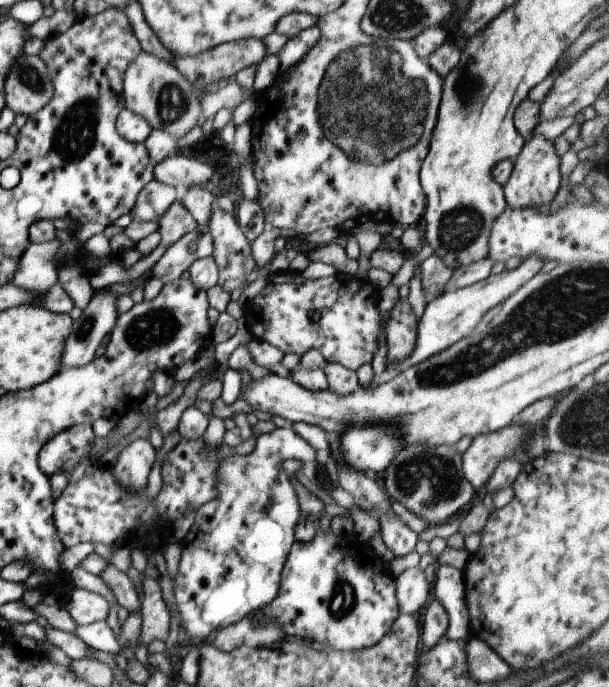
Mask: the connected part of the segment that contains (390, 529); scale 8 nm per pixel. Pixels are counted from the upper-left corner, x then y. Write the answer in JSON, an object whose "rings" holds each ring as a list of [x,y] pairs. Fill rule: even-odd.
{"rings":[[[396,514],[378,518],[381,522],[381,536],[384,544],[395,556],[406,556],[414,551],[417,534],[412,532]]]}

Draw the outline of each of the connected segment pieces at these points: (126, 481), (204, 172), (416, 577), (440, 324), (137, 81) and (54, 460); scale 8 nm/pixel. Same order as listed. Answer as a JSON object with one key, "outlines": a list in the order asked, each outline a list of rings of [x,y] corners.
{"outlines":[[[[138,439],[128,445],[120,454],[112,472],[115,480],[130,493],[144,491],[157,450],[149,440]]],[[[180,152],[171,154],[153,168],[154,179],[175,186],[179,191],[205,185],[215,176],[214,173],[208,163],[186,157]]],[[[419,566],[409,568],[394,578],[394,581],[395,599],[399,604],[400,614],[416,616],[430,596],[430,586],[424,571]]],[[[532,253],[527,259],[522,259],[521,264],[513,270],[504,269],[499,274],[491,274],[487,278],[456,291],[444,292],[428,303],[424,308],[419,323],[417,324],[417,343],[412,354],[396,370],[404,370],[416,363],[426,360],[433,354],[442,352],[464,337],[470,337],[475,331],[482,316],[506,300],[533,276],[536,276],[544,266],[544,261]]],[[[143,50],[126,69],[123,93],[125,107],[130,112],[147,120],[152,129],[163,130],[175,139],[186,136],[198,122],[201,113],[201,102],[193,84],[172,63],[168,64],[165,59]]],[[[77,424],[53,436],[40,449],[37,463],[49,477],[59,472],[72,472],[82,458],[90,456],[97,437],[91,424]]]]}

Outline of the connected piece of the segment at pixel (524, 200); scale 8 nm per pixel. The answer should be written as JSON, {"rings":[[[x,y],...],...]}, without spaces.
{"rings":[[[538,135],[524,143],[509,179],[503,186],[507,206],[511,209],[536,208],[548,205],[561,187],[561,158],[554,150],[554,141],[544,140]]]}

